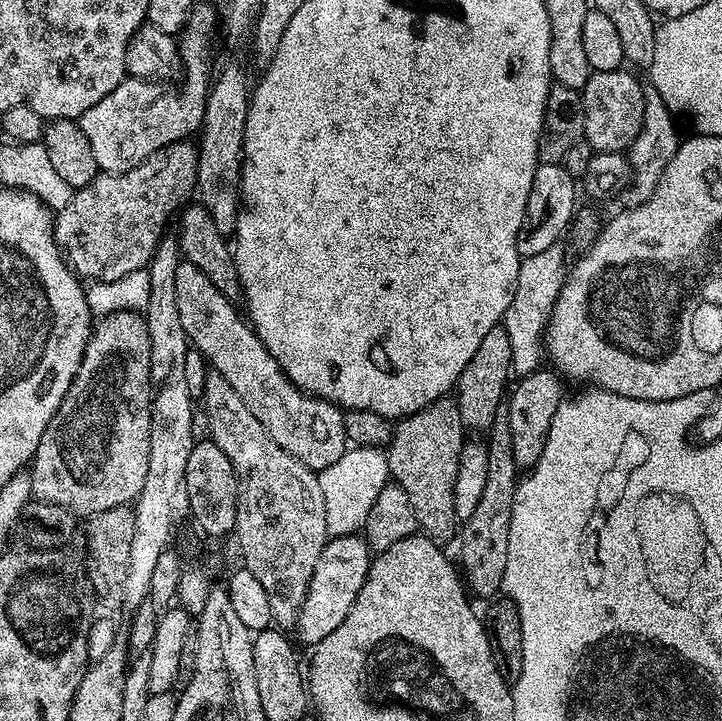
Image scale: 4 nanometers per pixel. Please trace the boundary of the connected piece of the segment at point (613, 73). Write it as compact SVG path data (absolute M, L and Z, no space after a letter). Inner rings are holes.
M620 68L593 72L580 92L584 107L584 139L593 152L623 152L638 138L643 126L645 87Z

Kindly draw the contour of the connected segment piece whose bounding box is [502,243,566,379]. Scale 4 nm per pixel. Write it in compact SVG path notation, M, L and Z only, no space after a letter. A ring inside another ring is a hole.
M561 243L555 244L540 255L530 255L521 259L515 297L502 317L502 327L510 337L512 376L515 379L529 376L539 371L543 365L543 334L547 329L548 315L552 312L553 304L566 279L563 248Z

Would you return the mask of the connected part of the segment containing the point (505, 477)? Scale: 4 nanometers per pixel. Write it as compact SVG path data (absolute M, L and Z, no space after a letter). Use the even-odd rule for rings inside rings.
M498 418L492 423L492 427L486 433L486 443L488 445L486 486L482 489L482 498L478 501L474 514L470 514L470 518L463 521L459 529L458 564L462 569L462 579L467 591L473 597L492 598L504 586L506 550L510 546L510 518L518 483L518 469L514 462L514 446L510 443L510 426L507 419Z

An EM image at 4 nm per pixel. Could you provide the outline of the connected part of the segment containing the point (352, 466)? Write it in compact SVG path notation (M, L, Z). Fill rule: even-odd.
M349 447L348 451L334 462L334 466L326 466L319 472L322 498L326 498L326 526L329 537L350 536L359 533L370 514L370 506L374 506L374 498L382 494L382 490L390 482L388 458L381 449Z

